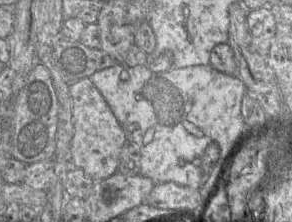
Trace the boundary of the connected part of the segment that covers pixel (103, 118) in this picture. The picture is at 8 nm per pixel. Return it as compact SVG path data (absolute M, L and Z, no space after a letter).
M90 78L69 85L72 99L74 135L71 142L71 162L95 181L106 179L117 172L119 157L127 143L125 133L106 100Z

